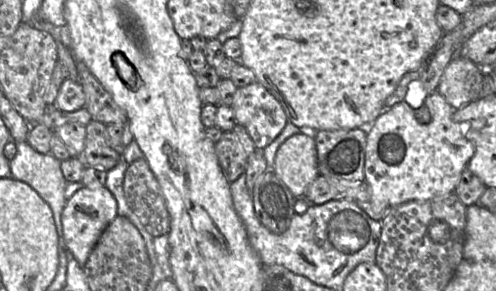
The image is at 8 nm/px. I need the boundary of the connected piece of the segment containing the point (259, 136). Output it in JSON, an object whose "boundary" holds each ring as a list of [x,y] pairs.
{"boundary":[[[258,81],[238,88],[231,108],[236,123],[246,128],[259,150],[272,143],[287,123],[280,102]]]}

